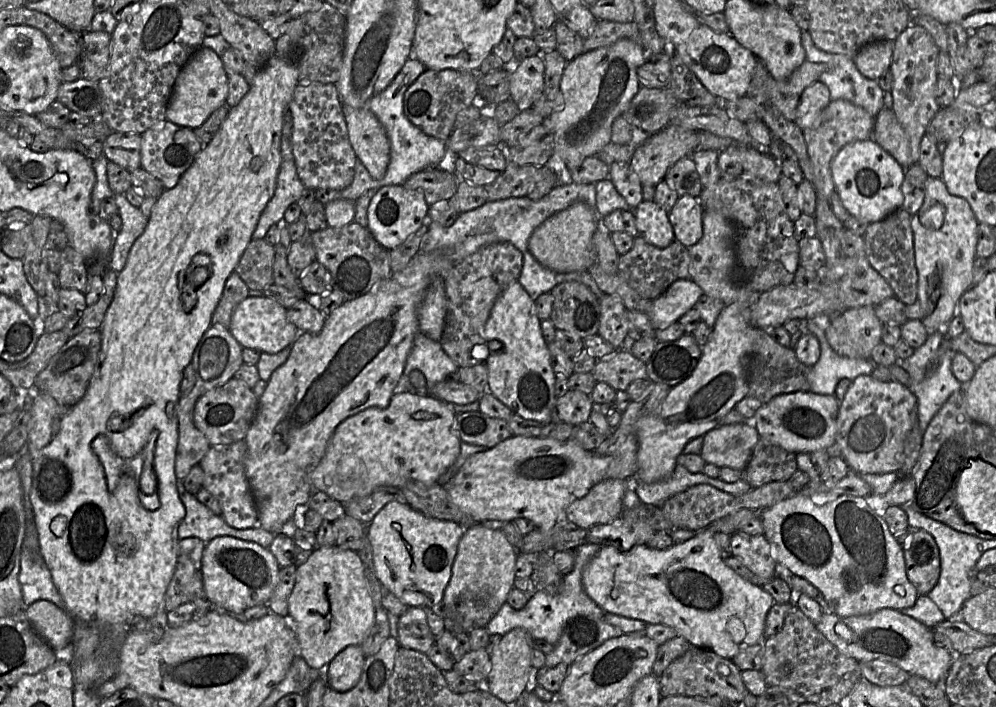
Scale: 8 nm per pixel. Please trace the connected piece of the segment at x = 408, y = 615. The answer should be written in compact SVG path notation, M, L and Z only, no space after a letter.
M408 607L398 620L398 643L401 647L426 654L436 638L427 623L423 608Z

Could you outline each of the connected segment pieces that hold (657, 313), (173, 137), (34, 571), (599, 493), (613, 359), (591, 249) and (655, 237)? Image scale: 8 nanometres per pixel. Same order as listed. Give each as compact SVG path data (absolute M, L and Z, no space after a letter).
M679 279L652 301L647 315L656 330L663 330L694 307L703 290L691 279Z
M167 119L146 130L141 136L141 168L159 179L166 190L176 186L203 148L193 129L176 125Z
M22 545L19 583L25 606L38 600L48 600L59 608L65 609L65 604L51 576L42 555L37 558L31 549Z
M605 479L584 497L572 502L565 519L580 529L590 529L614 521L623 510L623 497L632 480Z
M624 349L598 360L591 373L597 382L605 382L616 391L625 391L635 380L648 379L646 363Z
M576 202L551 215L531 234L528 249L543 266L558 272L568 273L588 270L597 264L596 249L592 237L600 222L594 208L584 202Z
M654 200L641 201L634 209L634 217L638 235L648 243L665 248L675 239L668 212Z

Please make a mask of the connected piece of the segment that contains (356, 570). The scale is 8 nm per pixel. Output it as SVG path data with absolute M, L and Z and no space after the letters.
M335 545L315 547L308 560L297 567L288 608L298 642L298 655L309 667L325 670L343 649L361 645L374 625L375 608L357 552Z

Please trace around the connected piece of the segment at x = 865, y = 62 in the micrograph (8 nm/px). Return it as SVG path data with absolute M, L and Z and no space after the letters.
M873 41L862 46L853 61L863 76L878 81L890 68L893 51L894 41Z

